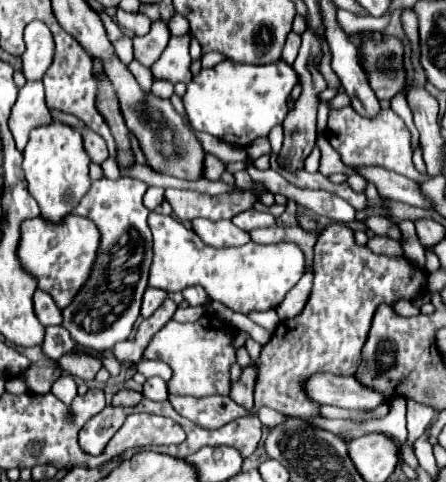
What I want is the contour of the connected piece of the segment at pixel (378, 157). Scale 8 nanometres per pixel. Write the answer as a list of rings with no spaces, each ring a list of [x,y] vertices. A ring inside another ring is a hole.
[[[351,107],[331,109],[325,135],[327,135],[329,143],[333,145],[333,149],[339,151],[343,163],[349,167],[353,167],[353,165],[381,165],[389,171],[409,177],[411,181],[417,181],[417,183],[427,181],[427,175],[417,173],[417,169],[414,167],[411,135],[409,135],[405,123],[401,121],[401,117],[397,113],[393,113],[391,109],[377,113],[377,117],[373,117],[373,119],[361,117]]]

